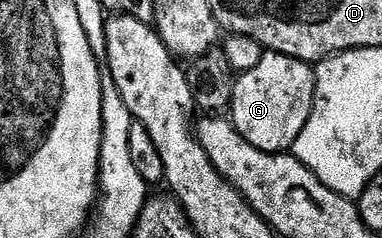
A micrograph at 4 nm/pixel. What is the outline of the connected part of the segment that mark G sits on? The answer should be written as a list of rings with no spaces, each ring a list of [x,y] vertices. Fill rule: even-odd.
[[[266,53],[255,68],[235,78],[228,118],[244,141],[276,155],[293,148],[312,113],[313,104],[314,67],[287,55]]]

